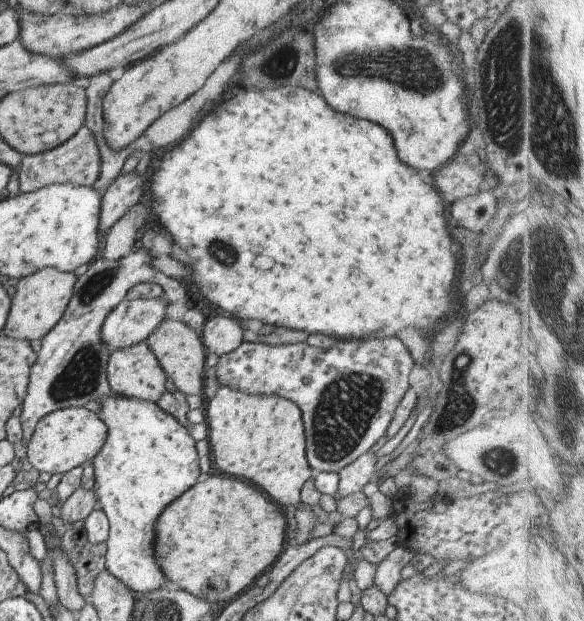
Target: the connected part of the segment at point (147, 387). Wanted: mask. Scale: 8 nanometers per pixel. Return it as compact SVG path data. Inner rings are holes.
M146 341L134 344L133 346L114 350L110 353L107 364L107 380L111 387L112 394L133 397L156 403L160 396L166 391L165 383L167 376L155 354L151 352Z

